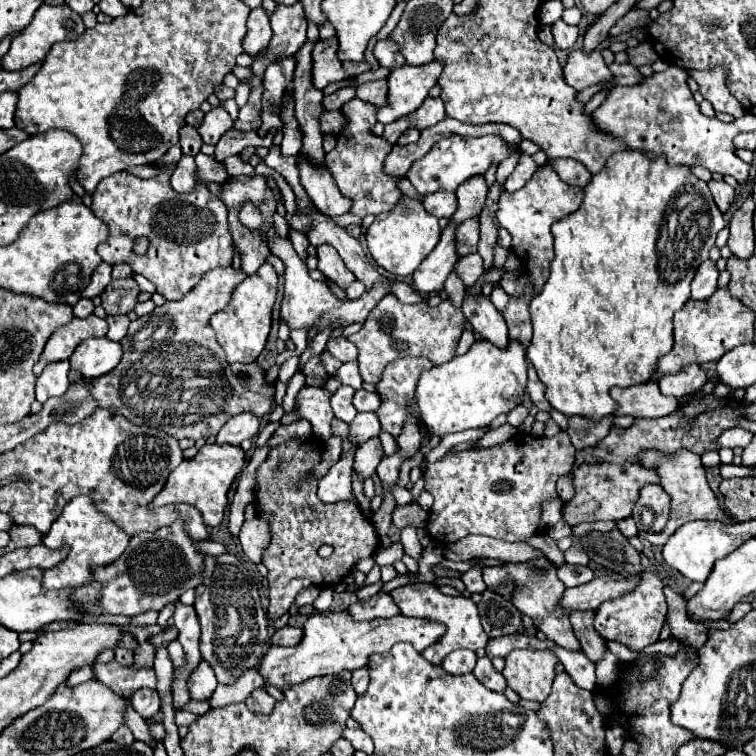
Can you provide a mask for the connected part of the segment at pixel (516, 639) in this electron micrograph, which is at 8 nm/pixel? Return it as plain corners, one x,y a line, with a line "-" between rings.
517,633
517,635
505,635
501,639
489,639
485,651
489,657
507,657
513,649
547,649
545,643
547,641
541,641
539,637

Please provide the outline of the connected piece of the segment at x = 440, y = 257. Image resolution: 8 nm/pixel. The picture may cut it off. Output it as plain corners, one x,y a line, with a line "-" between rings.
449,221
449,225
443,229
443,235
441,235
437,247
427,255
425,263
421,263
421,267
413,273
413,287
419,293
429,295
433,291
443,289
447,275
451,273
451,269
457,263
455,231
457,231
457,223

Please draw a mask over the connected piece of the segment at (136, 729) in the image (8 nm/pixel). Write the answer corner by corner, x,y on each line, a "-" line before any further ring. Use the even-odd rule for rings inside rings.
133,707
129,709
129,715
127,715
125,725
133,731
133,735
135,735
135,739
137,739
137,741
143,741
143,743
147,743
151,749
155,749
157,741
149,735
149,727
147,727
145,719
141,719
141,715
137,715

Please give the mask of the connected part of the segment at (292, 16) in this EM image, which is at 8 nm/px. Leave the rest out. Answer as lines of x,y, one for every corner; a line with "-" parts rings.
277,5
277,9
271,15
271,29
273,29
273,39
267,47
265,57
257,57
255,63
251,65
253,73
257,77
263,77
265,67
281,57
293,57
301,45
305,43
305,33
307,33
307,21
303,13
303,5

